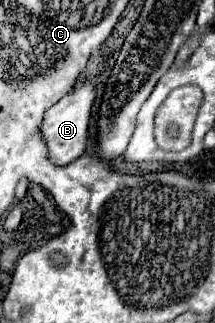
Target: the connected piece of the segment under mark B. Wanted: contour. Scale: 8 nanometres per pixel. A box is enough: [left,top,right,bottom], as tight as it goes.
[42,80,96,166]

